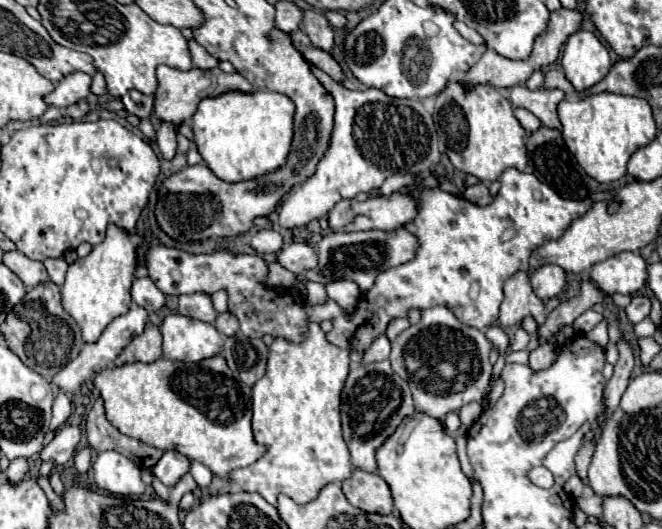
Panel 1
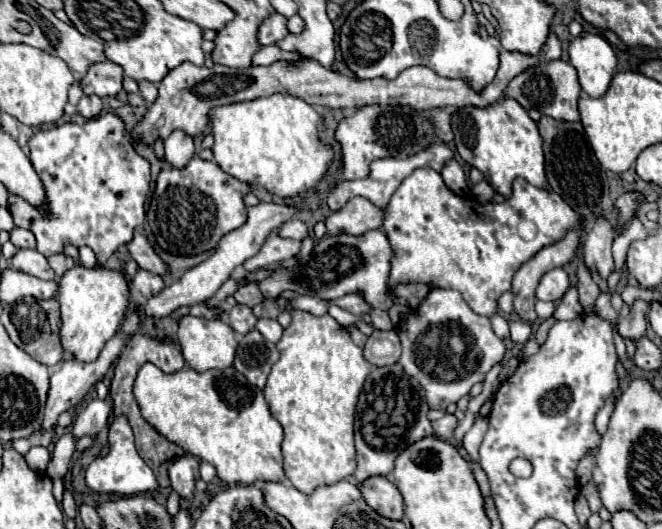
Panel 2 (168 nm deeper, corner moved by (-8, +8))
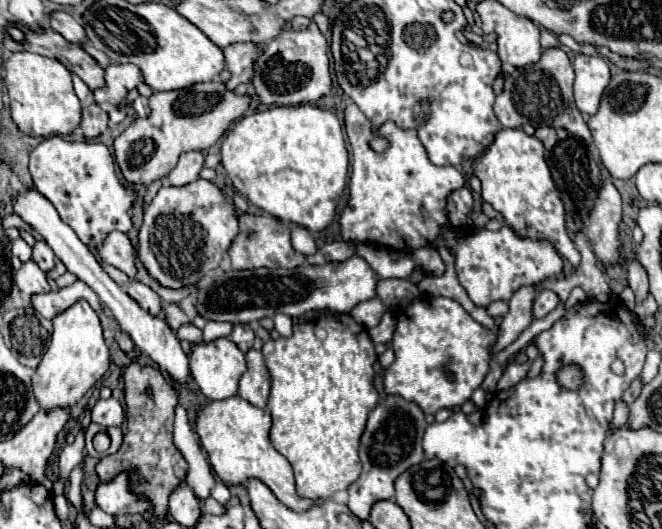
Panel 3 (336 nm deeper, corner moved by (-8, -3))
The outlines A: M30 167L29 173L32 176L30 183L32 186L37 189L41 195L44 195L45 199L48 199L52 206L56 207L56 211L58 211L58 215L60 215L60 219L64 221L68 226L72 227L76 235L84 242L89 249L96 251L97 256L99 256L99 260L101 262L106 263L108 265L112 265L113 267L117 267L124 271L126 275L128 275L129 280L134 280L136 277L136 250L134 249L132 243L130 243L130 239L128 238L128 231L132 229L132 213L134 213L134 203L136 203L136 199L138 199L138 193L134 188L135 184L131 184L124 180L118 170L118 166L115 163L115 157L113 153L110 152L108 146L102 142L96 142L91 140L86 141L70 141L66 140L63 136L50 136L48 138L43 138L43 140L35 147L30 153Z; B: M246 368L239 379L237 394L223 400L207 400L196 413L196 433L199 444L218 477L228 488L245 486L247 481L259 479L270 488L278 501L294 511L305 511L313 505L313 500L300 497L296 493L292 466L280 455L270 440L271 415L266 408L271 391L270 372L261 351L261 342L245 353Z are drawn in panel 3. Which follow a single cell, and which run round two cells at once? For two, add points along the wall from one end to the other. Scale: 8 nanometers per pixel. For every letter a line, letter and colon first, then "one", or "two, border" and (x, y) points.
A: two, border (126, 234), (114, 230), (96, 251)
B: two, border (236, 394), (250, 402), (264, 409)

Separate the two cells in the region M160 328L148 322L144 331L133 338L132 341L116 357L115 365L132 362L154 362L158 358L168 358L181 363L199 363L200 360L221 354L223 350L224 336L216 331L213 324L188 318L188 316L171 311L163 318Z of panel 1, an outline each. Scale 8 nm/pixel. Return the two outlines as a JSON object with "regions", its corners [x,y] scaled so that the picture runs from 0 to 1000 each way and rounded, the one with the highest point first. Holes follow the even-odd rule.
{"regions":[[[[258,588],[243,612],[246,677],[301,686],[337,662],[338,635],[316,609]]],[[[225,607],[221,611],[218,626],[181,664],[174,690],[205,682],[225,686],[243,675],[246,675],[243,628],[236,612]]]]}

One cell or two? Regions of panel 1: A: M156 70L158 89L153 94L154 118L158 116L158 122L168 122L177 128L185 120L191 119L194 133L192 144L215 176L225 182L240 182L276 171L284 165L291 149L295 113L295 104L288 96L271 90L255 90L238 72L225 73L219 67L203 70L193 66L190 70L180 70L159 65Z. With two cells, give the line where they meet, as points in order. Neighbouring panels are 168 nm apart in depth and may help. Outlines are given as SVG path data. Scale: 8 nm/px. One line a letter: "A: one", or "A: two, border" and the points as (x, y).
A: two, border (255, 90), (228, 90), (221, 94), (208, 95), (196, 106), (191, 118)

